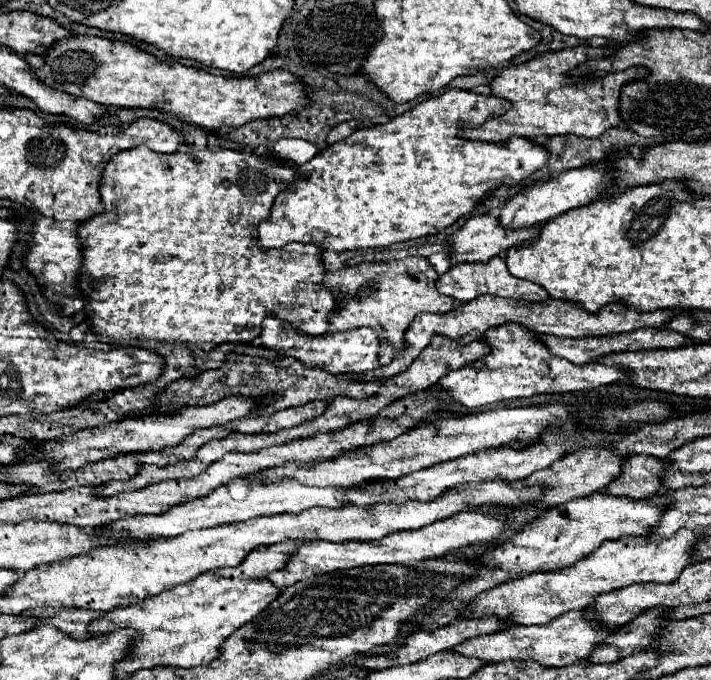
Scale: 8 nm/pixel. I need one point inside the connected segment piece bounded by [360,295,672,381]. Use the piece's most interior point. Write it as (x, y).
(464, 323)

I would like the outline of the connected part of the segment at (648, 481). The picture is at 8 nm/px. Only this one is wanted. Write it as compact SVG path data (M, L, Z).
M632 455L624 461L620 475L614 481L610 481L604 493L630 499L652 497L662 487L660 473L664 473L664 469L666 463L662 459L648 455Z

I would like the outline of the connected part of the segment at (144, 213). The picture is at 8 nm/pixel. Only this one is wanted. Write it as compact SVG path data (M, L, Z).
M138 145L134 149L122 151L114 155L108 165L104 167L102 179L100 179L100 197L104 203L104 213L94 215L86 221L80 221L78 227L78 239L82 243L82 269L80 269L80 295L84 297L84 313L90 321L90 329L96 335L106 335L112 339L154 339L162 343L188 343L194 345L206 353L210 353L214 347L222 343L250 343L260 335L260 321L266 317L276 317L282 321L288 321L292 329L304 335L324 335L330 327L328 315L336 307L336 295L322 285L322 279L326 275L322 267L322 249L316 249L314 245L298 247L296 253L290 253L286 249L262 249L260 239L256 237L256 227L260 221L268 219L270 207L280 191L284 191L294 177L294 167L288 167L276 159L260 157L246 151L230 151L220 149L216 153L212 151L188 151L188 153L154 153L144 145Z

